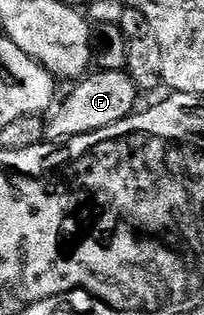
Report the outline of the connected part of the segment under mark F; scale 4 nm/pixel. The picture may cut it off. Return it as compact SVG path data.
M95 70L87 74L81 81L75 82L70 96L57 104L56 110L45 120L45 138L50 141L65 141L75 135L87 135L96 129L108 129L108 125L116 125L116 121L124 121L129 115L135 114L139 106L140 90L132 77L125 70Z

